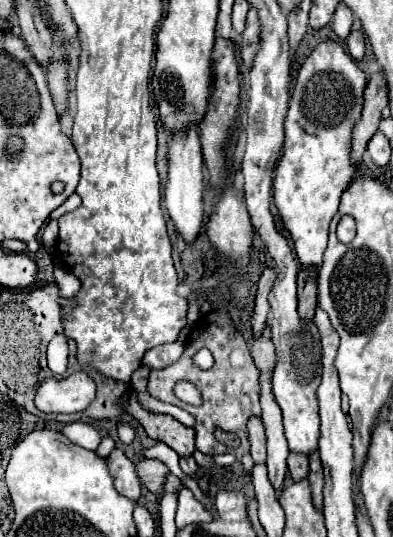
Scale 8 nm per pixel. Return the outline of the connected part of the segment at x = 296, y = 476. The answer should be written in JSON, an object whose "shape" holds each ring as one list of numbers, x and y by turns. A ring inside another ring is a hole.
{"shape":[[290,453,288,457,288,469,290,469,290,475,294,481,302,481,308,477,308,457,304,455,296,455,296,453]]}

